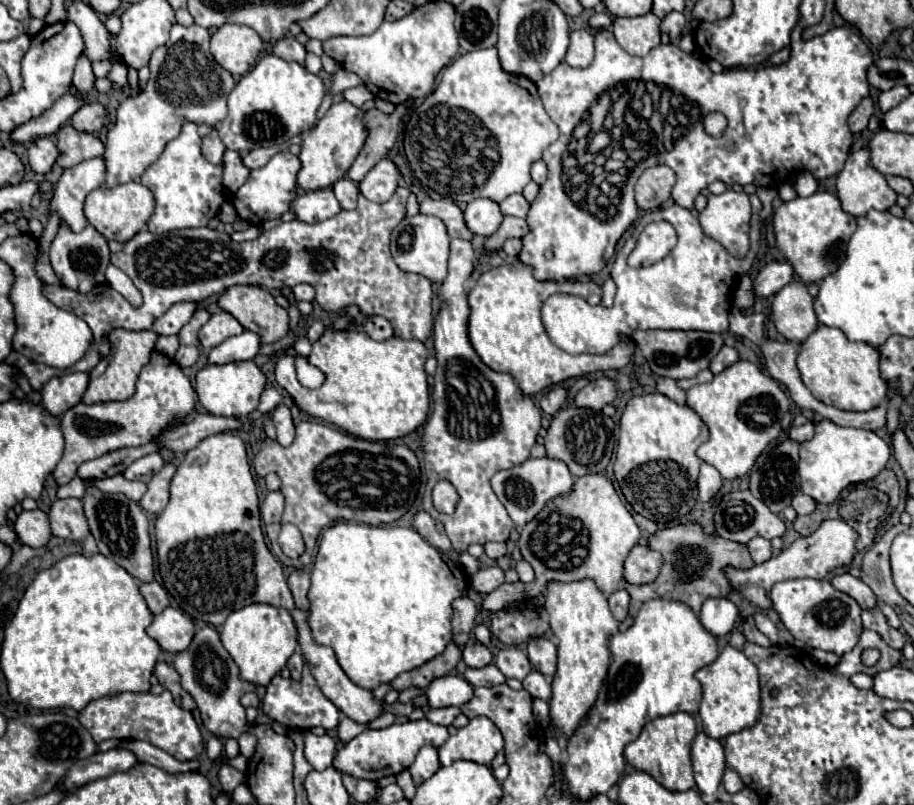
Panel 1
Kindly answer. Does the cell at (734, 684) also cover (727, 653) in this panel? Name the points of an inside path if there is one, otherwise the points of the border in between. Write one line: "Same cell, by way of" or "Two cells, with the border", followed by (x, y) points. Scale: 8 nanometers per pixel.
Same cell, by way of (729, 676)

